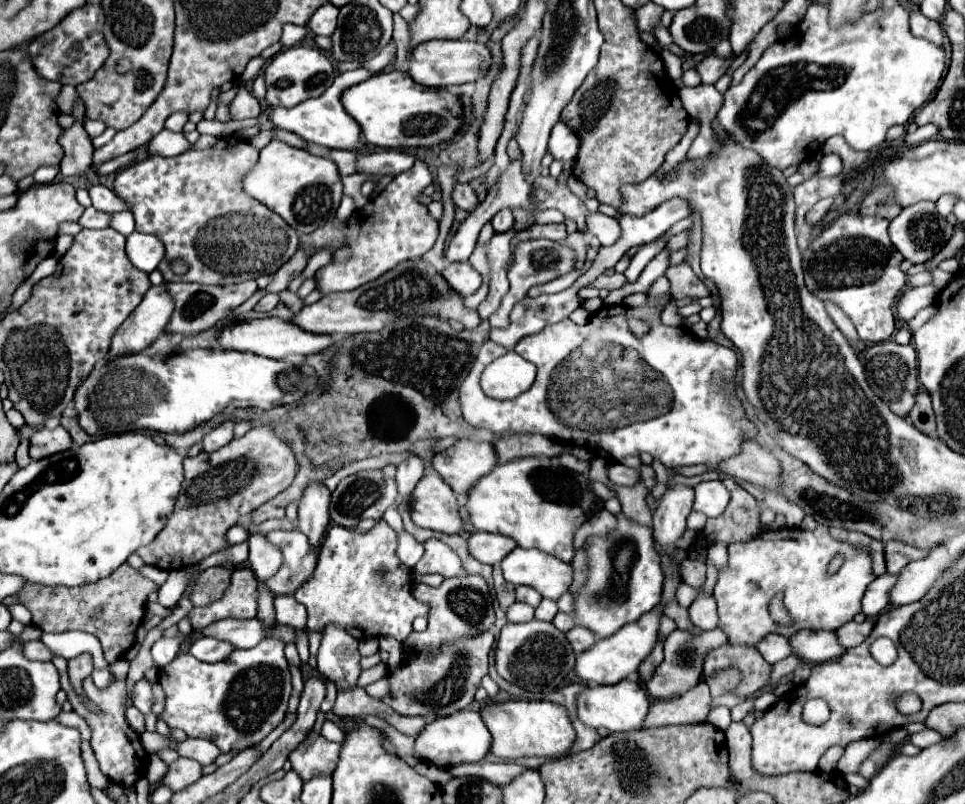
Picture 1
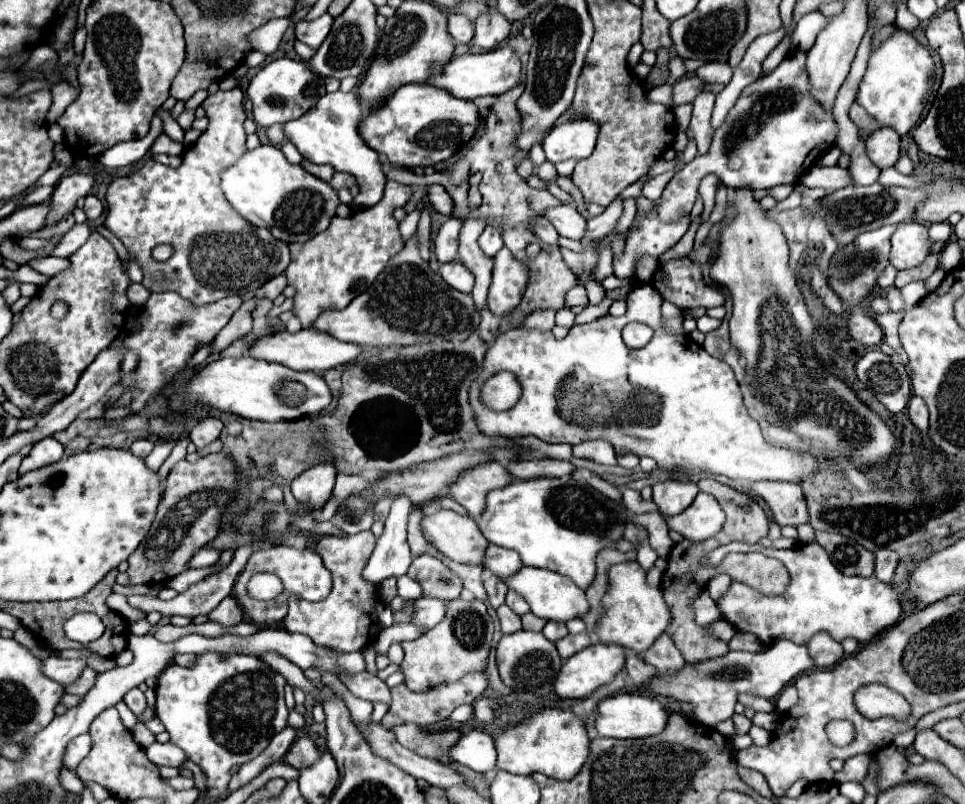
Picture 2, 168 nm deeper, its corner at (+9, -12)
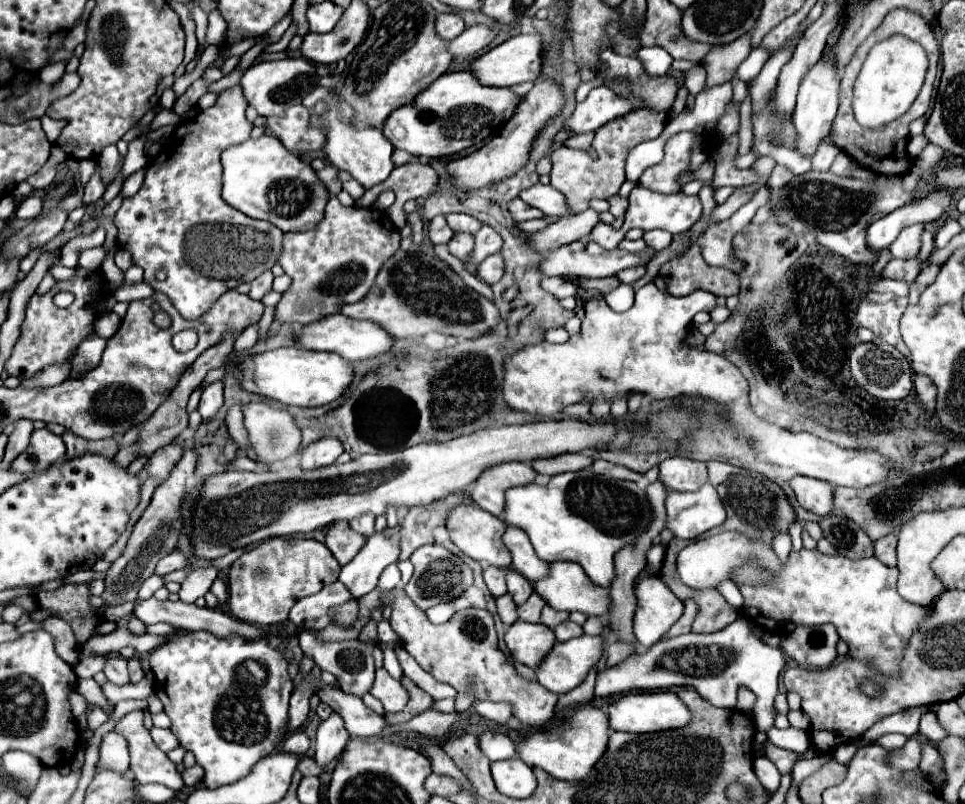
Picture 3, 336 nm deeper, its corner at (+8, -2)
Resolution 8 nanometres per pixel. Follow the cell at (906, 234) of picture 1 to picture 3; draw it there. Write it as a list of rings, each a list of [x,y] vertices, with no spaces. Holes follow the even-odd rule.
[[[917,223],[917,225],[909,225],[905,227],[897,241],[891,243],[889,251],[895,259],[913,259],[917,253],[919,253],[919,247],[921,247],[921,233],[923,233],[923,225]]]

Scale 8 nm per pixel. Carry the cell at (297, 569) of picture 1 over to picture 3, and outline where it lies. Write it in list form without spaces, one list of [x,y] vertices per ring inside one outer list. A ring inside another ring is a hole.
[[[273,537],[241,555],[229,571],[229,599],[231,615],[239,621],[269,627],[289,617],[291,607],[325,585],[337,581],[341,567],[333,553],[315,539]]]

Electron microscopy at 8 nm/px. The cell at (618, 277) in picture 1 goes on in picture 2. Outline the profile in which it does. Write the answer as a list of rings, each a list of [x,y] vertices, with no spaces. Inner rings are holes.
[[[576,285],[572,287],[568,293],[566,293],[566,303],[570,307],[574,305],[588,305],[588,295],[586,295],[586,289],[582,285]]]

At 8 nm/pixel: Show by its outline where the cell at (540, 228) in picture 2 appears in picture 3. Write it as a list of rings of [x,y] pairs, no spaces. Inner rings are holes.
[[[519,197],[511,199],[507,207],[509,207],[509,213],[511,213],[511,217],[513,217],[513,219],[517,219],[517,221],[541,219],[541,217],[543,217],[543,213],[541,213],[541,211],[537,211],[535,207],[529,207],[529,205],[527,205],[525,201],[521,201]]]

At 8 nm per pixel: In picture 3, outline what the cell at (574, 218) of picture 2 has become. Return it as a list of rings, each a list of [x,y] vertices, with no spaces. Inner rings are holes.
[[[537,183],[535,187],[529,187],[529,189],[523,189],[519,193],[519,197],[529,203],[531,207],[537,207],[541,209],[545,215],[565,215],[567,213],[567,203],[565,203],[565,197],[553,189],[551,185],[543,185],[543,183]]]

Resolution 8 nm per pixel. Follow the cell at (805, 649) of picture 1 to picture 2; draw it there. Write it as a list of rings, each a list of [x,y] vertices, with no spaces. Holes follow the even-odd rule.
[[[780,639],[776,645],[770,645],[764,653],[744,653],[744,651],[730,651],[728,655],[696,665],[684,665],[684,669],[674,677],[662,677],[658,675],[652,685],[648,685],[648,691],[668,695],[680,701],[688,701],[696,709],[696,717],[702,725],[714,727],[718,721],[730,719],[734,715],[736,705],[736,693],[754,693],[758,697],[774,697],[778,695],[792,679],[796,679],[802,673],[812,671],[814,659],[810,657],[808,649],[804,645],[796,645],[792,641]]]

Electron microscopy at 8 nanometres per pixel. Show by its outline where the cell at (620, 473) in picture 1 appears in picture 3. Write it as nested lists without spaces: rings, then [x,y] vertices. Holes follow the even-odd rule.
[[[711,483],[697,491],[669,491],[665,509],[665,527],[679,539],[695,539],[725,521],[725,507]]]

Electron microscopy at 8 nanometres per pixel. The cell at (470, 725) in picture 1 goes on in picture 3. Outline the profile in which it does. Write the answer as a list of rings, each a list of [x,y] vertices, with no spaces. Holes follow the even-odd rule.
[[[483,733],[479,737],[479,747],[481,751],[485,751],[485,755],[491,761],[499,761],[499,759],[511,759],[517,757],[517,749],[515,749],[515,741],[509,735],[503,733]]]

